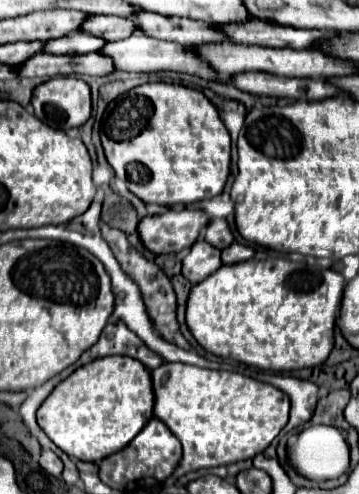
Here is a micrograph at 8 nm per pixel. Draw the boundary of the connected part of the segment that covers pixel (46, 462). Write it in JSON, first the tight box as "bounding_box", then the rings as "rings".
{"bounding_box":[40,450,62,476],"rings":[[[52,450],[42,452],[42,456],[40,456],[40,466],[42,466],[48,474],[52,474],[52,476],[60,476],[60,472],[62,472],[62,460],[60,460]]]}

